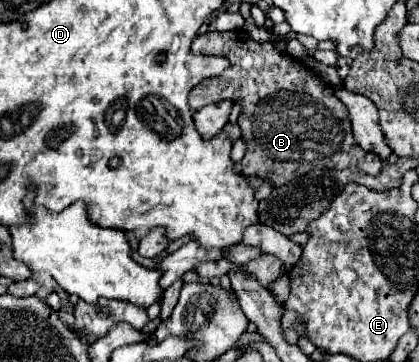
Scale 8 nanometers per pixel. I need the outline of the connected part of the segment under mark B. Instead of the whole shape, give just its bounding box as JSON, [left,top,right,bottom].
[190,32,382,186]

